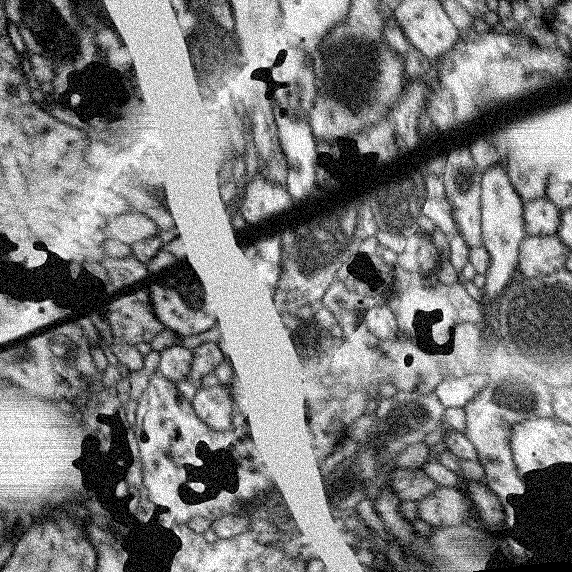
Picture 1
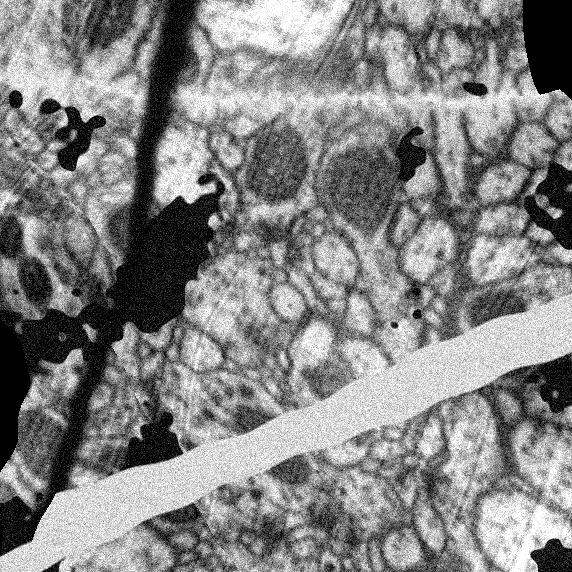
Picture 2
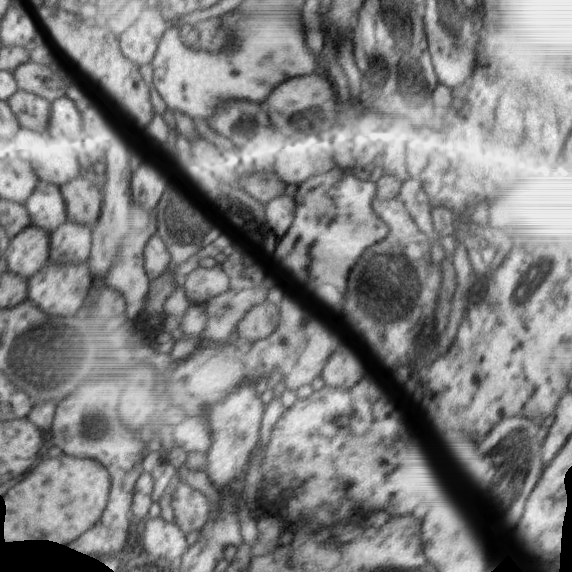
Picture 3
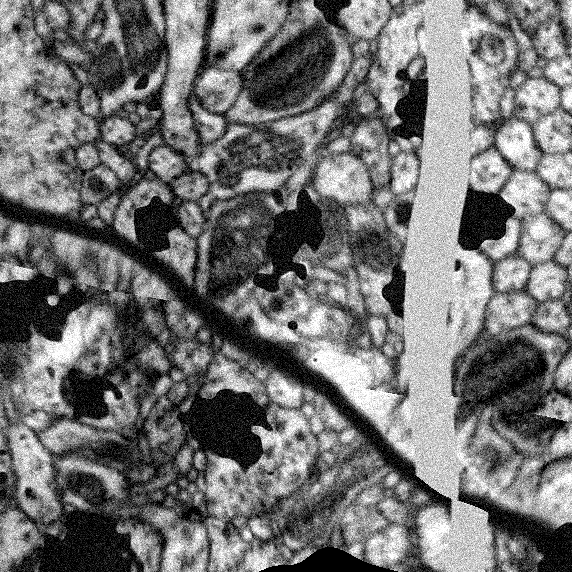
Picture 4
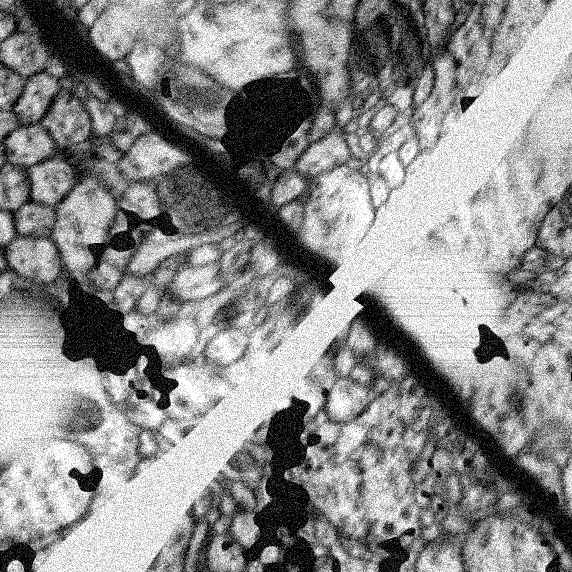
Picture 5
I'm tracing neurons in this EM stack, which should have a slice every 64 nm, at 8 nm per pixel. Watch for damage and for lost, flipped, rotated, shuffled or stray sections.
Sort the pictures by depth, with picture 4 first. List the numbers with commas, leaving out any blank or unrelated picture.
4, 1, 5, 3, 2

